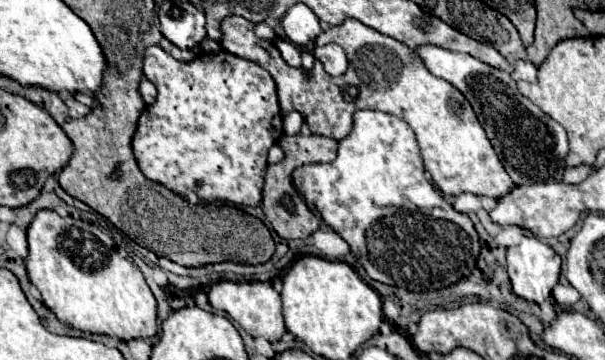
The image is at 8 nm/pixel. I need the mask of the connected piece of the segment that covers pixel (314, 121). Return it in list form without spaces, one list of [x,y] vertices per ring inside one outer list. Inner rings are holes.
[[[224,17],[220,29],[222,47],[236,57],[262,65],[276,83],[282,113],[300,111],[312,133],[342,141],[352,131],[354,111],[380,109],[404,119],[414,129],[424,167],[444,195],[456,197],[460,193],[474,193],[498,199],[516,187],[464,95],[448,81],[434,77],[404,43],[378,33],[356,19],[346,19],[342,25],[322,31],[316,43],[338,43],[346,51],[348,71],[342,77],[332,77],[324,71],[322,61],[316,59],[312,77],[306,79],[302,77],[302,69],[294,69],[282,61],[282,55],[272,41],[256,37],[254,23],[244,17]]]

